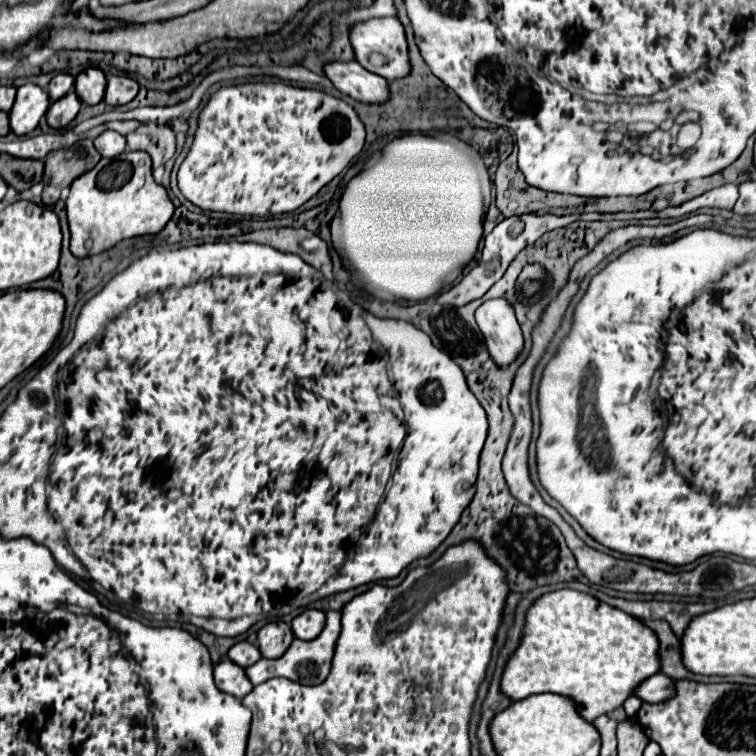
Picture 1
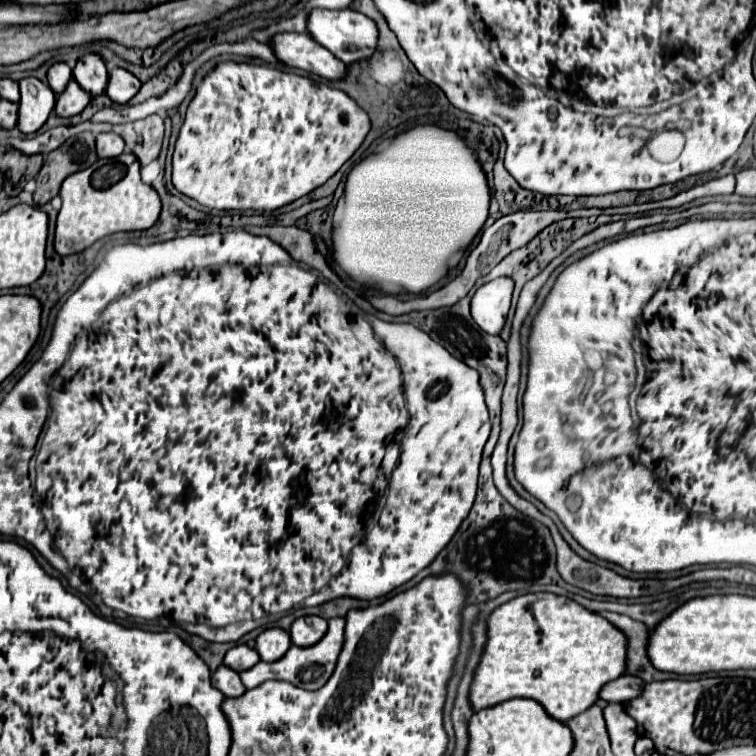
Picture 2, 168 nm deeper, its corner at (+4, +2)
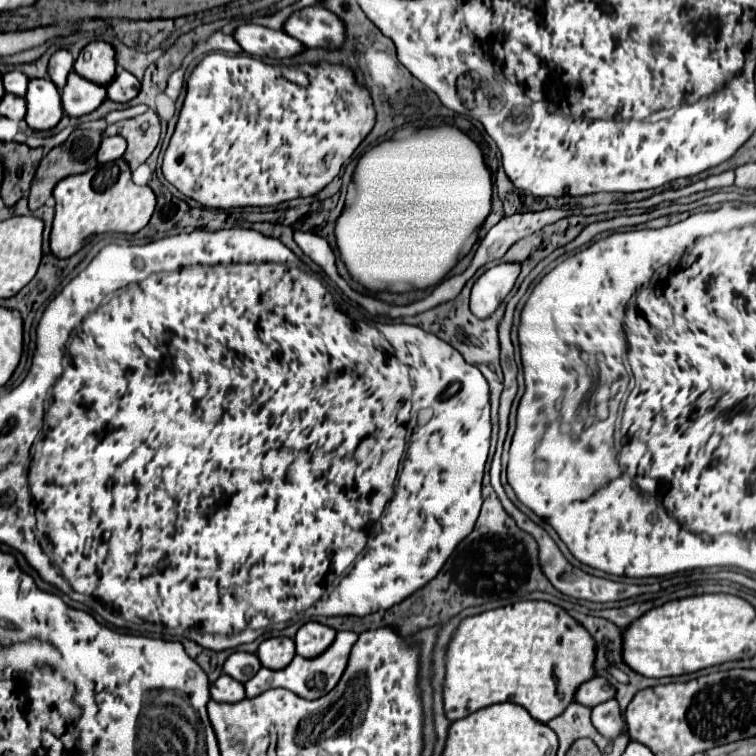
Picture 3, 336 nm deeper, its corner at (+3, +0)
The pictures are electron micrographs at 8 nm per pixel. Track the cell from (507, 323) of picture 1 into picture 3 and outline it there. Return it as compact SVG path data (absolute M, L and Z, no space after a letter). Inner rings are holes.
M499 264L489 268L483 276L479 276L471 290L471 312L477 318L493 316L499 304L515 286L519 270L519 264Z

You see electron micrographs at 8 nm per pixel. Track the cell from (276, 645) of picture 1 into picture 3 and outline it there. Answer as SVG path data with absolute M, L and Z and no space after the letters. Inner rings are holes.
M279 636L279 638L267 638L259 644L257 656L265 668L281 670L285 668L293 656L295 656L295 642L291 638Z

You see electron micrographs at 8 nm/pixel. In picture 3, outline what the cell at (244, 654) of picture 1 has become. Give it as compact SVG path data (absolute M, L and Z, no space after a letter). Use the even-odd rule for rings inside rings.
M233 652L223 666L223 672L239 682L247 682L255 676L255 672L261 668L261 662L251 652Z

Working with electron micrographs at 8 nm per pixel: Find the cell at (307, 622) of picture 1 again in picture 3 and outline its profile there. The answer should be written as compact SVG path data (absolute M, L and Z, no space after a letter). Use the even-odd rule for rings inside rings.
M307 622L299 628L295 636L297 644L297 654L305 658L315 658L319 656L335 638L335 630L329 626L323 626L319 622Z

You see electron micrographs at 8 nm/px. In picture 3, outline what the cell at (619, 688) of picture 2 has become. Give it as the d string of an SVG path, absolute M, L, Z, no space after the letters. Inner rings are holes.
M593 678L593 680L587 680L585 684L581 684L581 688L577 690L577 696L575 696L575 702L583 704L583 706L597 706L601 702L607 702L615 698L615 688L605 680L605 678Z

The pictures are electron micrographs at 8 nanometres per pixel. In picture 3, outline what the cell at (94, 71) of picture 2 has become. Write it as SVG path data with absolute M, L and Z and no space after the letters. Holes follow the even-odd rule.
M91 42L81 50L73 68L85 80L107 86L115 76L115 50L107 42Z

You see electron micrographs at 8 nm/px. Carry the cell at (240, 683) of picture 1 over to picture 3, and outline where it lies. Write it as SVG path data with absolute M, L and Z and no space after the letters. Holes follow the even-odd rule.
M221 674L217 682L211 684L211 698L217 702L241 702L241 698L245 698L245 688L235 678Z

